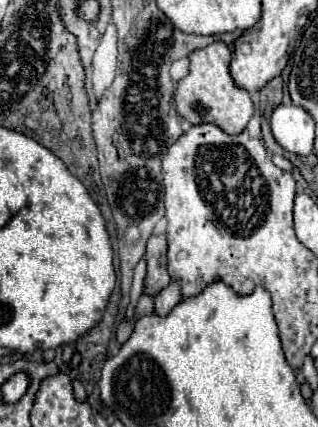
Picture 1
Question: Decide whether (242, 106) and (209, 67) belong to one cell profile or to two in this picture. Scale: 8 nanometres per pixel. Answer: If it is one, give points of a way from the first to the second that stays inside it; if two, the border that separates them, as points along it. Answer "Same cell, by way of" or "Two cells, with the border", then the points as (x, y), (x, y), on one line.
Same cell, by way of (238, 97)

